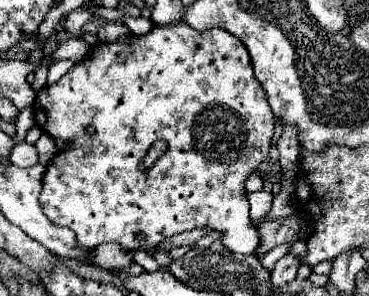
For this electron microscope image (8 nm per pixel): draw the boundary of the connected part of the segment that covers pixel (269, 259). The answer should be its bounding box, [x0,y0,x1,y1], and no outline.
[259,242,292,271]

